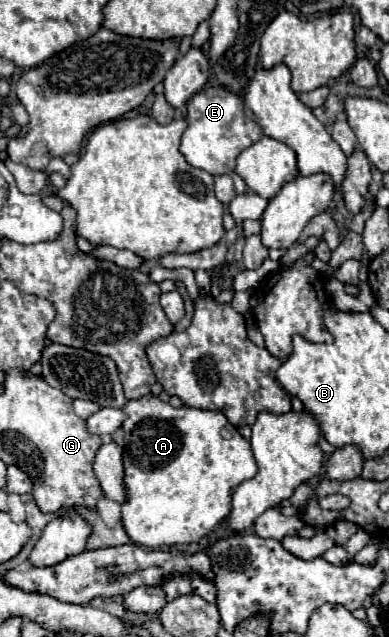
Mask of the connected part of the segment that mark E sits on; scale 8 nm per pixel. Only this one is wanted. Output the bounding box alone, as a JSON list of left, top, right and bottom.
[180,86,264,176]

